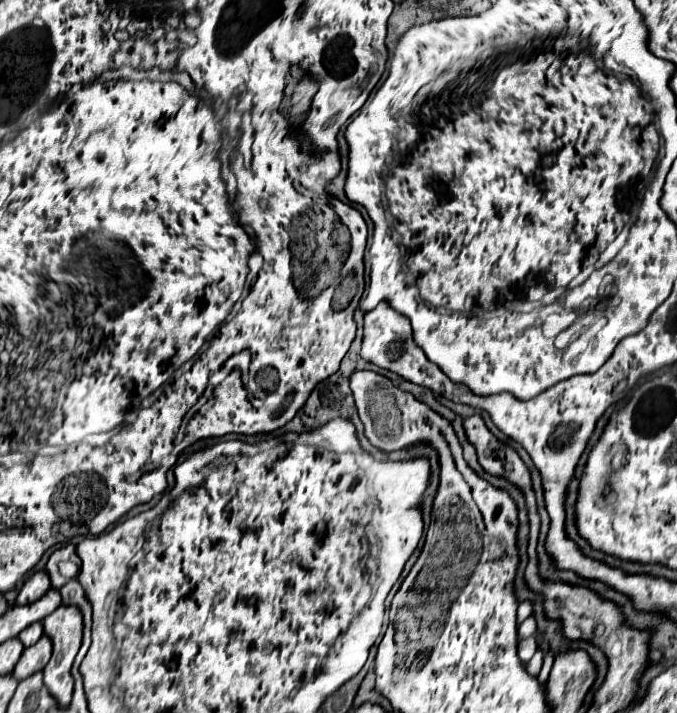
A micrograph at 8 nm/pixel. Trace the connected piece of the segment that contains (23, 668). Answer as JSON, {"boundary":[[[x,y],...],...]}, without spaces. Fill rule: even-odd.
{"boundary":[[[43,635],[35,645],[27,647],[19,659],[19,663],[15,665],[13,673],[15,673],[15,679],[21,681],[37,671],[41,671],[47,663],[49,663],[49,657],[51,657],[51,639],[47,635]]]}

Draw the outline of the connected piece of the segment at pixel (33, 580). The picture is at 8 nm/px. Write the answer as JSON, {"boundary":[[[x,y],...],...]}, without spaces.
{"boundary":[[[37,571],[19,589],[17,605],[29,605],[29,603],[33,603],[33,601],[41,599],[43,593],[47,593],[49,589],[51,589],[51,581],[49,581],[47,571]]]}

